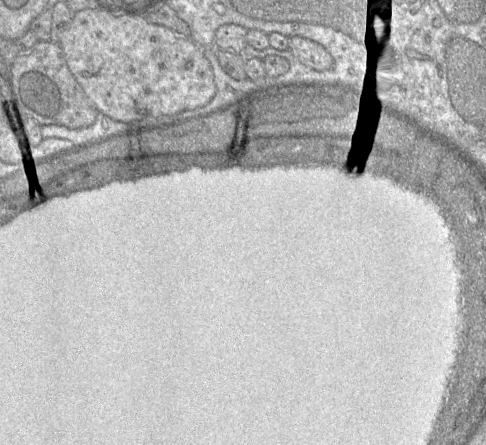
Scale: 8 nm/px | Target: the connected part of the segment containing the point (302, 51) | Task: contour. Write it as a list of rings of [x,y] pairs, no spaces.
[[[301,36],[288,37],[288,49],[301,63],[315,71],[326,71],[333,59],[329,52],[320,44]]]

